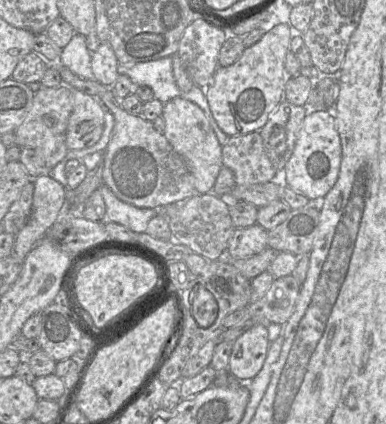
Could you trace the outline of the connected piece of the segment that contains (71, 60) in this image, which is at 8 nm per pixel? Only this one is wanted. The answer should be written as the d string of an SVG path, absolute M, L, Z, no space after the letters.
M76 33L62 49L58 65L68 68L75 75L85 80L94 80L91 58L92 53L86 46L86 37Z

